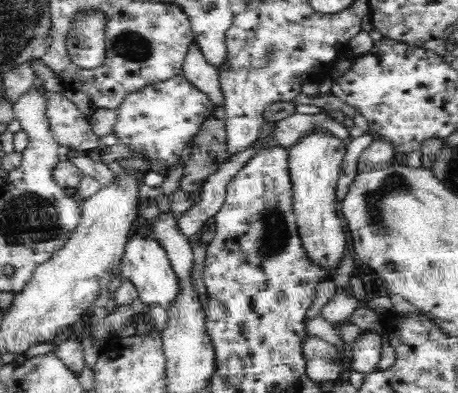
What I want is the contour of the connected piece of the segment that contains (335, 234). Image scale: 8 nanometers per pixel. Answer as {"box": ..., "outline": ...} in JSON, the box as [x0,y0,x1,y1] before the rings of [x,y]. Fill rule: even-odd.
{"box":[289,129,347,272],"outline":[[[312,129],[291,145],[289,171],[292,182],[292,205],[302,237],[302,247],[315,264],[335,272],[347,252],[347,236],[339,218],[341,201],[337,200],[337,180],[346,154],[346,145],[326,129]]]}

